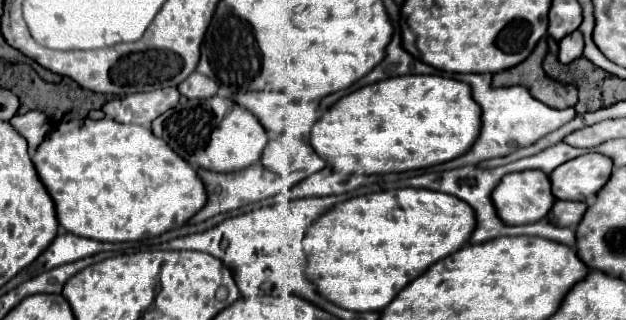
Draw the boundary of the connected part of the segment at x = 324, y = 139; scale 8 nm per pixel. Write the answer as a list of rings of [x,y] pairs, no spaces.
[[[395,76],[343,96],[313,126],[315,152],[335,172],[389,174],[429,168],[467,152],[479,136],[481,108],[465,82],[443,76]]]

